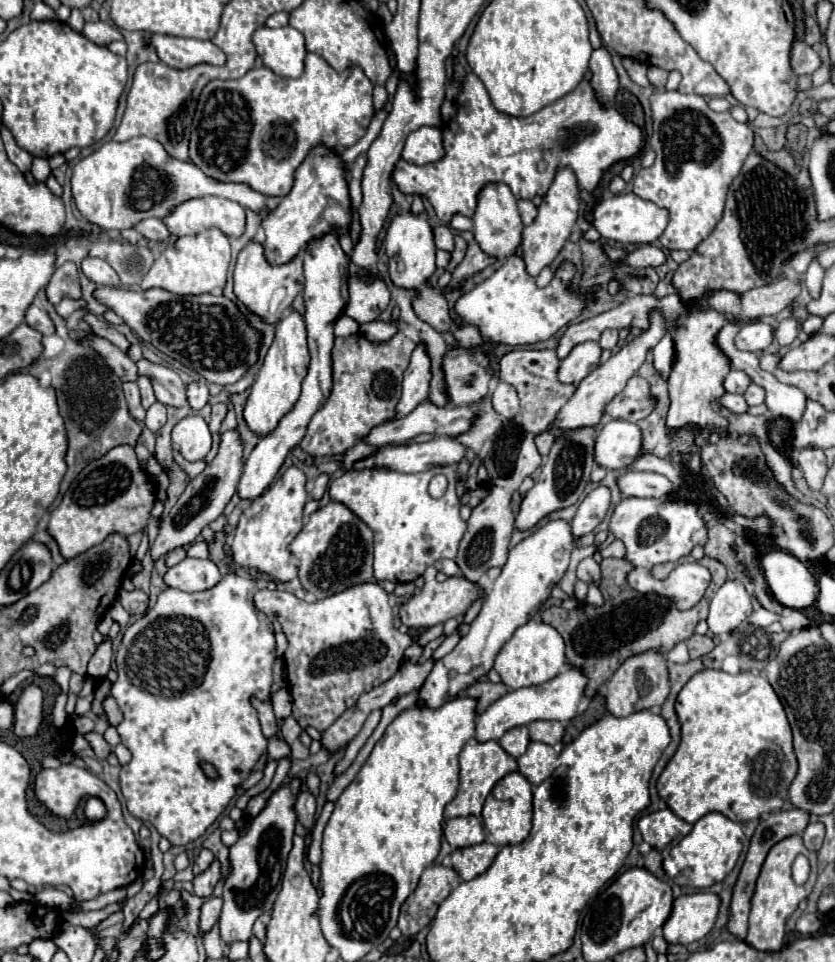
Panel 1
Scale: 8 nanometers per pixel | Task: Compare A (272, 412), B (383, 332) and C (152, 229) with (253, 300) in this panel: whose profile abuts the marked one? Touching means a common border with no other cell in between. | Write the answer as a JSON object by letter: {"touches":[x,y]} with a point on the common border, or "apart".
{"A":{"touches":[283,317]},"B":"apart","C":"apart"}

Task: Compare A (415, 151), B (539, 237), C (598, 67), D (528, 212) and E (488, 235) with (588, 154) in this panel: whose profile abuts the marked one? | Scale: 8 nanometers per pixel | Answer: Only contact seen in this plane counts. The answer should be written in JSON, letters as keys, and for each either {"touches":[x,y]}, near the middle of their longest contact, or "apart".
{"A":{"touches":[432,162]},"B":{"touches":[556,174]},"C":{"touches":[597,95]},"D":{"touches":[525,199]},"E":{"touches":[493,183]}}

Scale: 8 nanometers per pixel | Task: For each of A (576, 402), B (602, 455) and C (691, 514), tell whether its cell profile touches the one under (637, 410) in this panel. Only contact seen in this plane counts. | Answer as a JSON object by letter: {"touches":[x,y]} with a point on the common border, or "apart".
{"A":{"touches":[616,394]},"B":{"touches":[622,419]},"C":"apart"}

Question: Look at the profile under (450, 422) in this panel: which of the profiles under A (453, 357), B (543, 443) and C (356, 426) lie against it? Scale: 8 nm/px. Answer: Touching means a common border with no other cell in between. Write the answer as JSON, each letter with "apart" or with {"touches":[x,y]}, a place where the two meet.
{"A":{"touches":[461,406]},"B":"apart","C":{"touches":[375,425]}}

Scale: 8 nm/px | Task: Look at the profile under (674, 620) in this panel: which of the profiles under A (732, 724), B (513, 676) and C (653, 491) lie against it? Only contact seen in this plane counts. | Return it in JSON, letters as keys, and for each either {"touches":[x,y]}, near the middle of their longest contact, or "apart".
{"A":"apart","B":{"touches":[560,635]},"C":"apart"}

